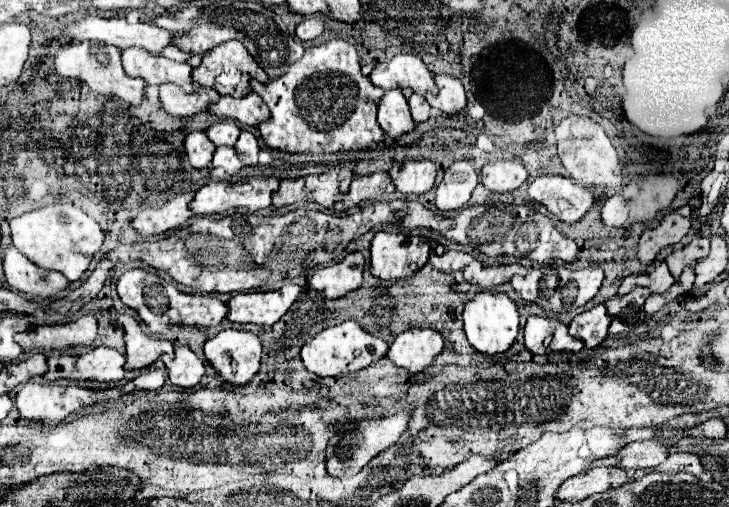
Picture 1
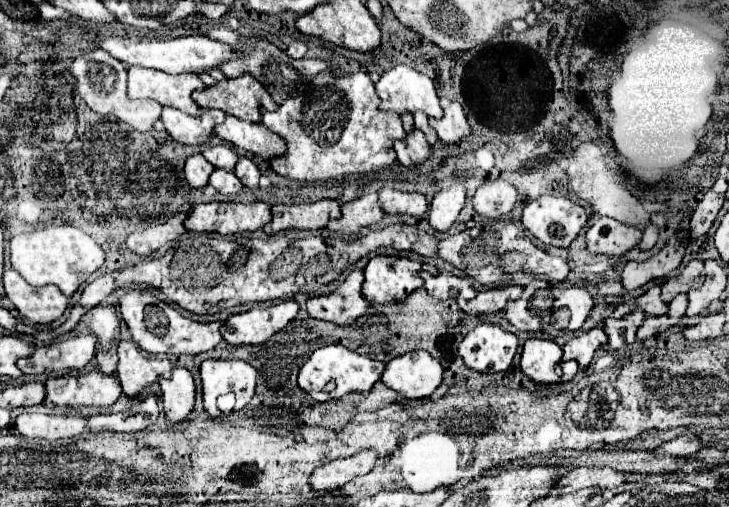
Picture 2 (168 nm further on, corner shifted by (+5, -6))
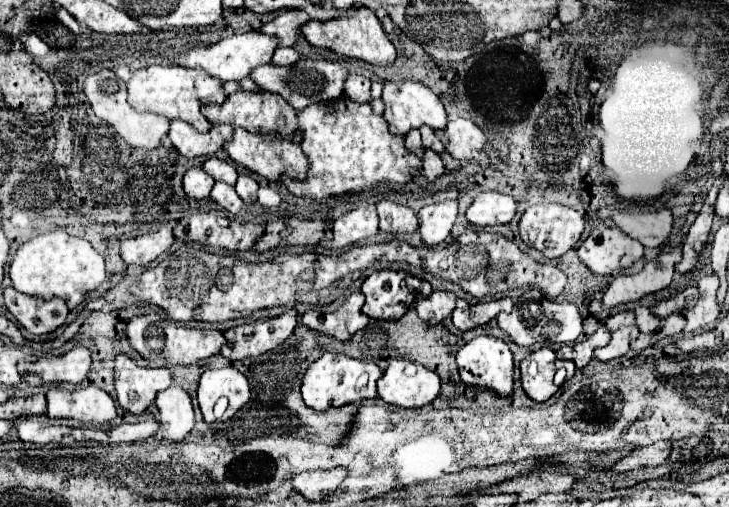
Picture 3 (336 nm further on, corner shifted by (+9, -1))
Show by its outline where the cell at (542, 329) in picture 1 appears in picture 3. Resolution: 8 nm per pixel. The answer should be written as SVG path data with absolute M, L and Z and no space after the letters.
M549 347L529 353L521 361L523 391L537 403L551 399L559 391L559 387L553 383L555 371L559 367L565 367L565 361L559 361L555 357L555 351L551 351Z

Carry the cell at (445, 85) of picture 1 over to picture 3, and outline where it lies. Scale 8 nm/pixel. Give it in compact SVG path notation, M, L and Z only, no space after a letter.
M469 119L449 121L443 131L437 131L437 137L443 141L445 149L459 161L471 161L475 153L483 151L485 135Z

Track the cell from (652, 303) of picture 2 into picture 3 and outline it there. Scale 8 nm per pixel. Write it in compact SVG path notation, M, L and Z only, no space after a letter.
M639 307L635 309L635 325L641 333L655 333L659 329L659 319L655 315L651 315L651 311L647 307Z

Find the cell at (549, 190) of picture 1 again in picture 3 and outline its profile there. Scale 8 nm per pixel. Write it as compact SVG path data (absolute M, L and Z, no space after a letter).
M549 203L549 205L533 205L529 207L521 221L519 221L519 237L525 245L537 249L543 253L545 259L557 259L561 255L565 255L581 237L585 229L585 219L579 211L565 207L565 205L557 205L557 203Z

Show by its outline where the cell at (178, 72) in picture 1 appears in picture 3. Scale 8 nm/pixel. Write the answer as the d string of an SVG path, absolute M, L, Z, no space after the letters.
M149 65L145 69L139 69L127 83L127 91L129 103L137 111L163 115L169 121L181 119L201 133L207 133L211 129L211 123L201 115L201 105L223 105L227 99L221 79L211 77L201 69L185 69L179 65Z

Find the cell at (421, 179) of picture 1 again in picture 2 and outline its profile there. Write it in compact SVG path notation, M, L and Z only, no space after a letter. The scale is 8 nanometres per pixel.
M381 188L379 202L385 214L421 216L423 212L427 212L427 200L425 194L421 192L401 192L393 188Z

